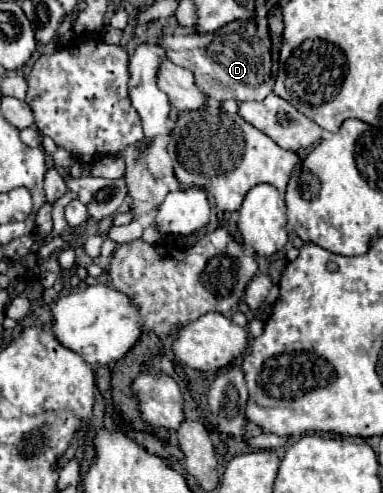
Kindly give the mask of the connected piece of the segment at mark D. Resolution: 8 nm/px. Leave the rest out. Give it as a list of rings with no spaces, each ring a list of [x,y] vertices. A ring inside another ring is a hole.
[[[246,19],[232,21],[216,33],[206,35],[162,33],[156,43],[166,49],[166,57],[172,63],[192,71],[200,91],[214,101],[262,101],[266,95],[272,93],[274,79],[270,73],[270,35],[266,29],[266,19],[264,31],[258,27],[258,19]]]

